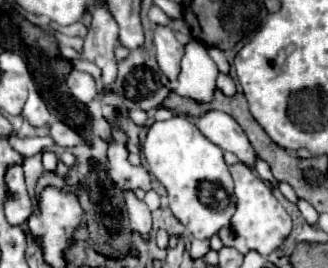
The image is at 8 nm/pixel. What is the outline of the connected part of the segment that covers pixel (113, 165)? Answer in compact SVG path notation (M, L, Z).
M114 126L114 142L108 148L108 166L106 166L112 184L124 192L142 188L142 190L156 190L160 192L160 196L164 196L166 192L156 180L152 180L150 172L144 166L132 166L128 162L128 150L124 144L126 134L118 126Z

